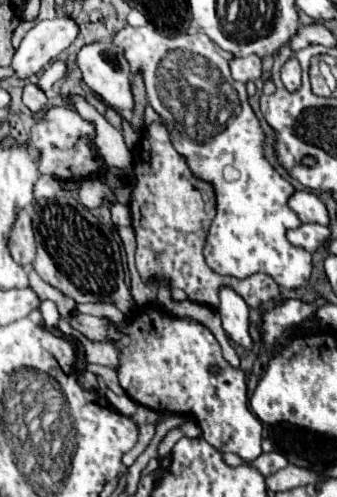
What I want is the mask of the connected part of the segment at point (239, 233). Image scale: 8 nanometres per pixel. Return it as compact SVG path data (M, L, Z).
M192 18L186 35L160 35L160 31L151 23L145 27L128 25L116 33L114 43L124 49L132 73L136 73L138 69L144 73L150 105L166 123L176 151L180 151L188 159L194 175L208 179L216 189L218 213L210 225L204 245L206 263L220 275L248 277L256 271L262 271L270 275L280 287L304 287L312 273L312 257L306 249L294 247L286 239L286 231L300 225L300 219L296 219L296 213L288 207L288 195L292 195L294 187L286 179L282 179L278 171L264 159L262 127L252 107L248 105L246 87L242 83L236 83L232 75L228 75L225 51Z

